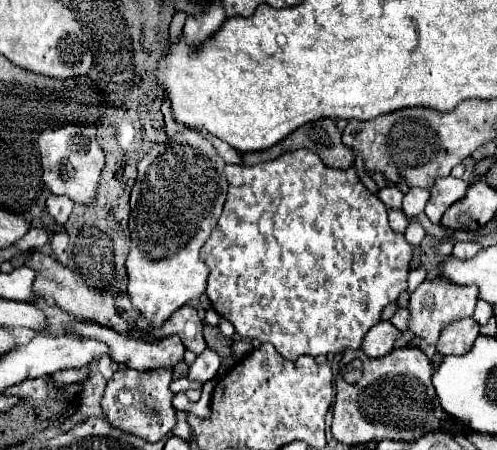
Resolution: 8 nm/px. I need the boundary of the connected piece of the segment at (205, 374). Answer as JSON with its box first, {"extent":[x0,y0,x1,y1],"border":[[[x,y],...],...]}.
{"extent":[188,349,220,383],"border":[[[206,349],[190,365],[188,379],[190,381],[198,381],[198,383],[206,383],[206,381],[210,381],[216,375],[218,367],[220,367],[220,355],[216,351],[212,351],[212,349]]]}

